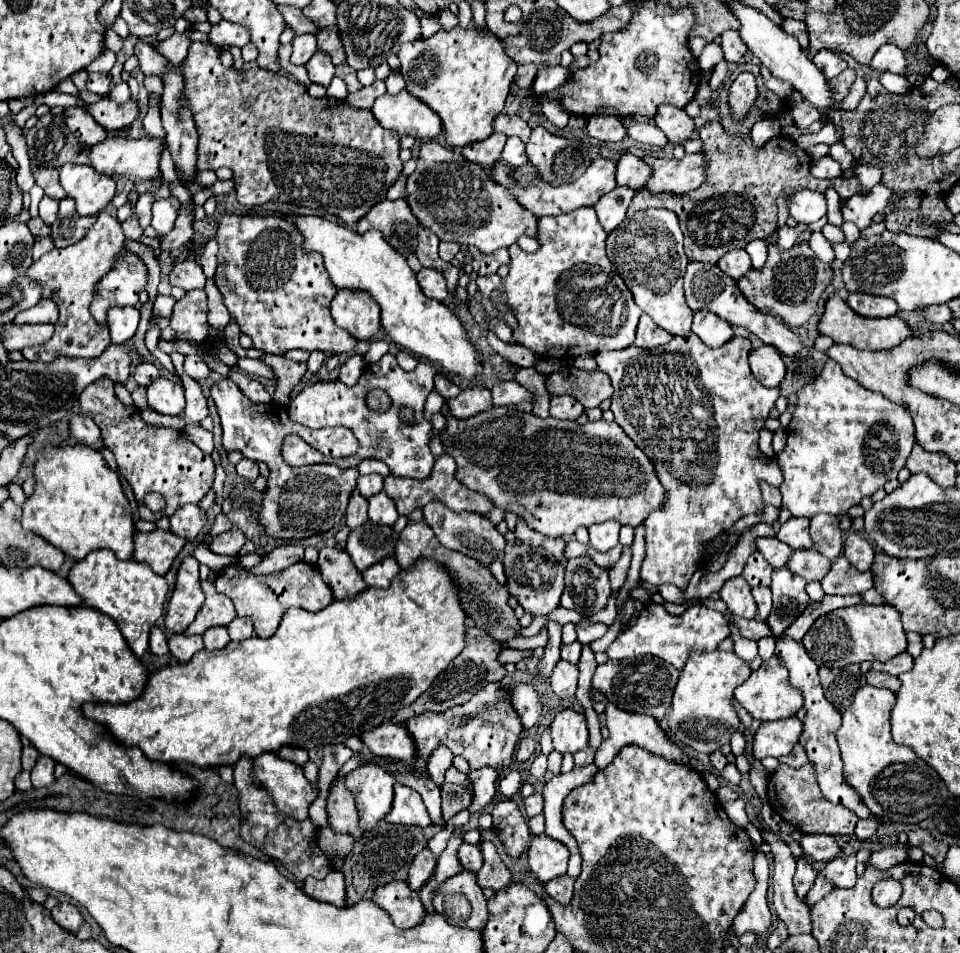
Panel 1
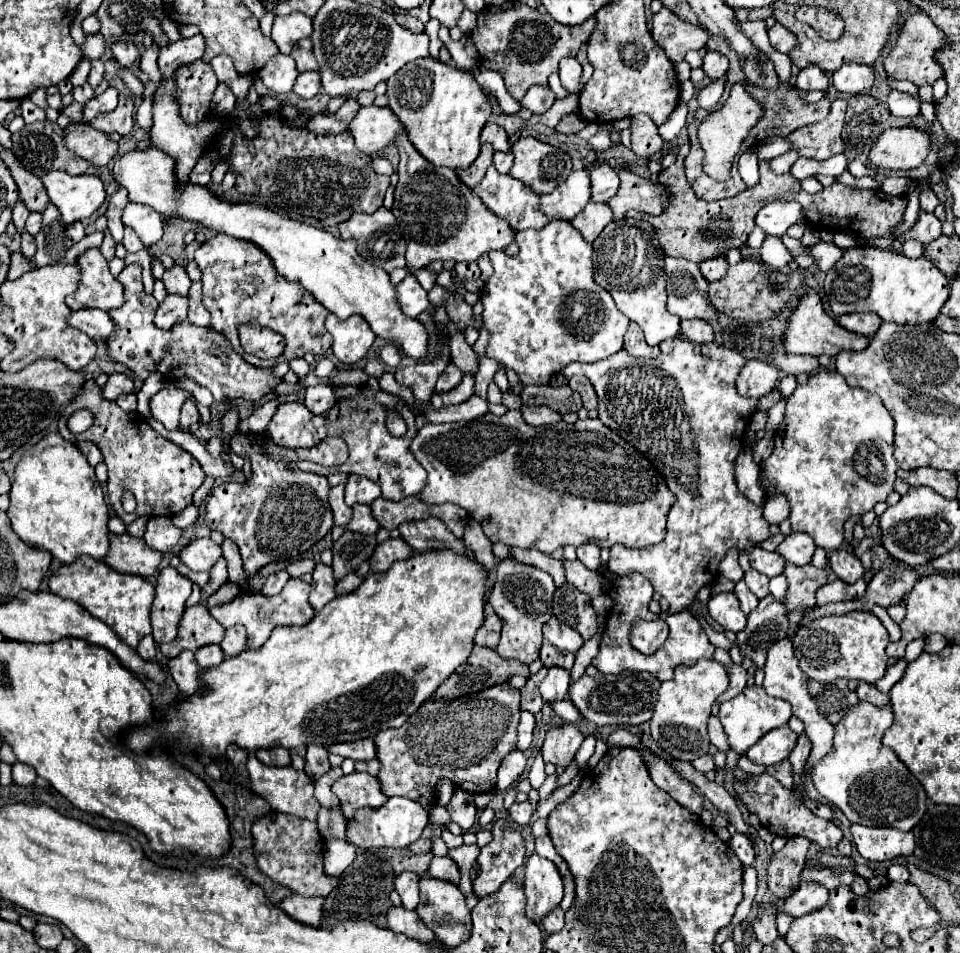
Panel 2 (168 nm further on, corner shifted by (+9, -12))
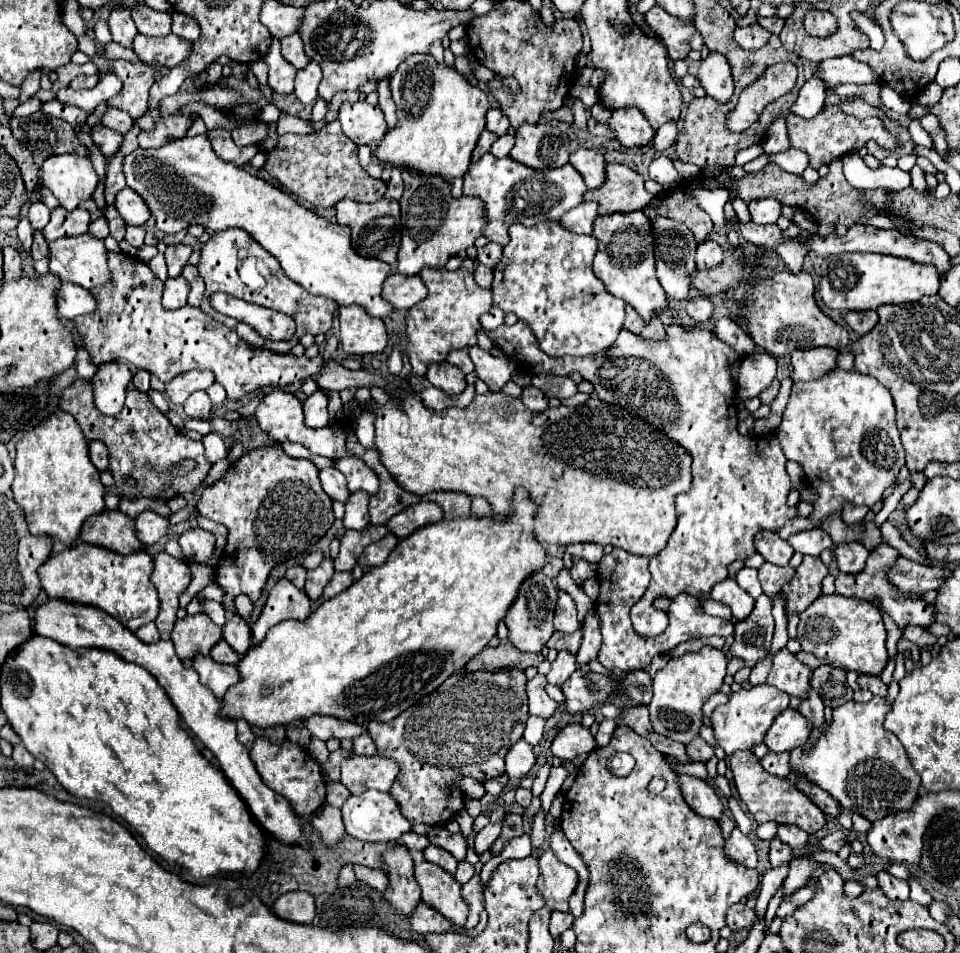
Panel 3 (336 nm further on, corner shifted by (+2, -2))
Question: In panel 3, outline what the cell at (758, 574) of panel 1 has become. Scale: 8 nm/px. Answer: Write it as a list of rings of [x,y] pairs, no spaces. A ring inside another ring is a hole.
[[[764,562],[758,568],[758,578],[760,578],[762,590],[764,590],[764,594],[770,594],[770,596],[776,596],[792,576],[794,576],[794,568],[790,568],[790,566],[780,568],[780,566]]]

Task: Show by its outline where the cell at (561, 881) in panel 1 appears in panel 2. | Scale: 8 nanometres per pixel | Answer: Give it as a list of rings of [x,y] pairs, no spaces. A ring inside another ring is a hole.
[[[557,906],[551,914],[547,914],[545,918],[543,918],[543,930],[547,932],[547,934],[553,934],[553,932],[559,932],[561,928],[563,928],[563,924],[565,924],[565,914],[563,914],[563,910]]]

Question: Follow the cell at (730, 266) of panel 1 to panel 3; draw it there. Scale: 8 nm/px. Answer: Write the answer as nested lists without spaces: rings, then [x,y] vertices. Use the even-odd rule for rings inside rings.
[[[706,240],[702,244],[698,244],[696,250],[696,262],[700,270],[708,270],[708,268],[716,268],[724,258],[724,248],[716,242],[716,240]]]

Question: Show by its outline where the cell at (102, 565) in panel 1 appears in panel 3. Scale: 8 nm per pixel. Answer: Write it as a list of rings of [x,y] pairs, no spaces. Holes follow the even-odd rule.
[[[80,542],[74,548],[54,554],[46,564],[40,566],[38,574],[48,596],[98,606],[122,622],[128,630],[136,632],[140,626],[154,622],[160,612],[160,600],[154,584],[150,582],[152,570],[152,558],[146,552],[120,556],[106,548]]]

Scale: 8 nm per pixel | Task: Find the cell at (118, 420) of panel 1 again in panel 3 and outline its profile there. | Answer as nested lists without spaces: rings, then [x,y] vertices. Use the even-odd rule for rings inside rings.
[[[76,380],[72,386],[68,386],[60,396],[60,410],[72,414],[76,422],[82,426],[82,432],[88,440],[102,440],[110,448],[110,472],[114,476],[114,486],[118,492],[126,498],[156,498],[162,502],[172,500],[178,494],[194,492],[196,486],[206,478],[212,464],[204,458],[204,446],[198,440],[190,440],[186,434],[182,434],[178,428],[170,424],[170,420],[160,412],[146,394],[128,390],[126,404],[118,416],[104,416],[100,410],[96,410],[94,396],[92,396],[92,382]],[[192,458],[198,462],[198,468],[190,472],[188,476],[182,476],[182,490],[172,490],[172,478],[152,472],[146,468],[152,464],[156,470],[164,472],[170,466],[174,466],[178,460]],[[124,476],[132,476],[138,480],[138,490],[128,490],[124,486]]]

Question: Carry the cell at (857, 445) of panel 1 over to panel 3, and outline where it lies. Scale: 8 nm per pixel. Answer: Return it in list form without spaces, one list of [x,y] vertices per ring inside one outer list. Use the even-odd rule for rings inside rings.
[[[834,368],[818,380],[794,382],[776,436],[780,440],[784,456],[802,466],[806,484],[816,492],[816,500],[812,502],[814,510],[808,516],[814,528],[822,528],[822,522],[826,518],[840,514],[844,504],[860,504],[872,508],[882,500],[884,490],[894,484],[900,468],[904,466],[904,448],[896,428],[890,392],[874,376],[864,376],[856,370]]]

